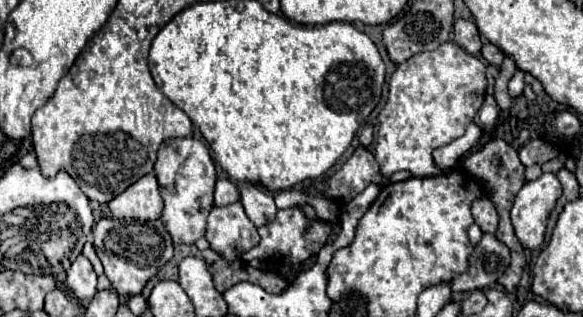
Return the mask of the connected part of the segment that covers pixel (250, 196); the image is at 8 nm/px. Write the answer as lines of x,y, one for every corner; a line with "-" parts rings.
242,186
240,188
240,202
244,204
248,218
256,226
262,226
262,224
276,220
278,208
276,208
272,192
258,188
258,186

